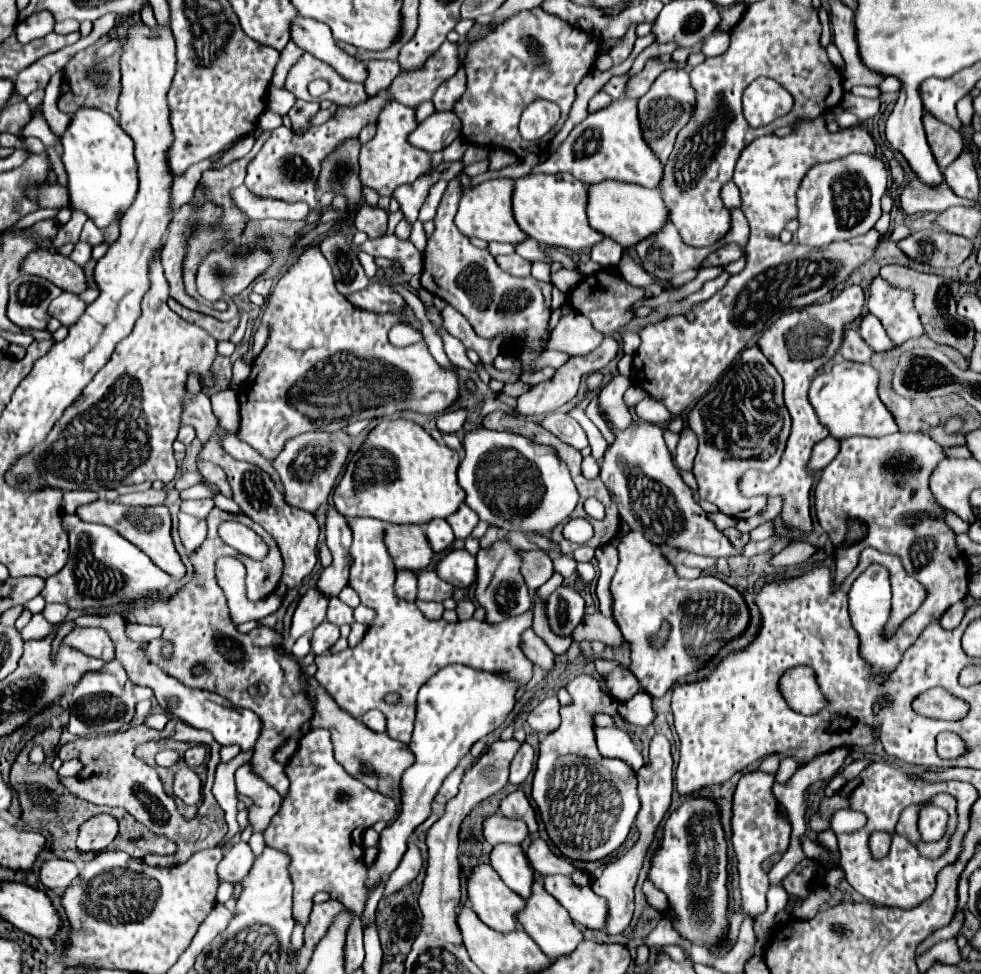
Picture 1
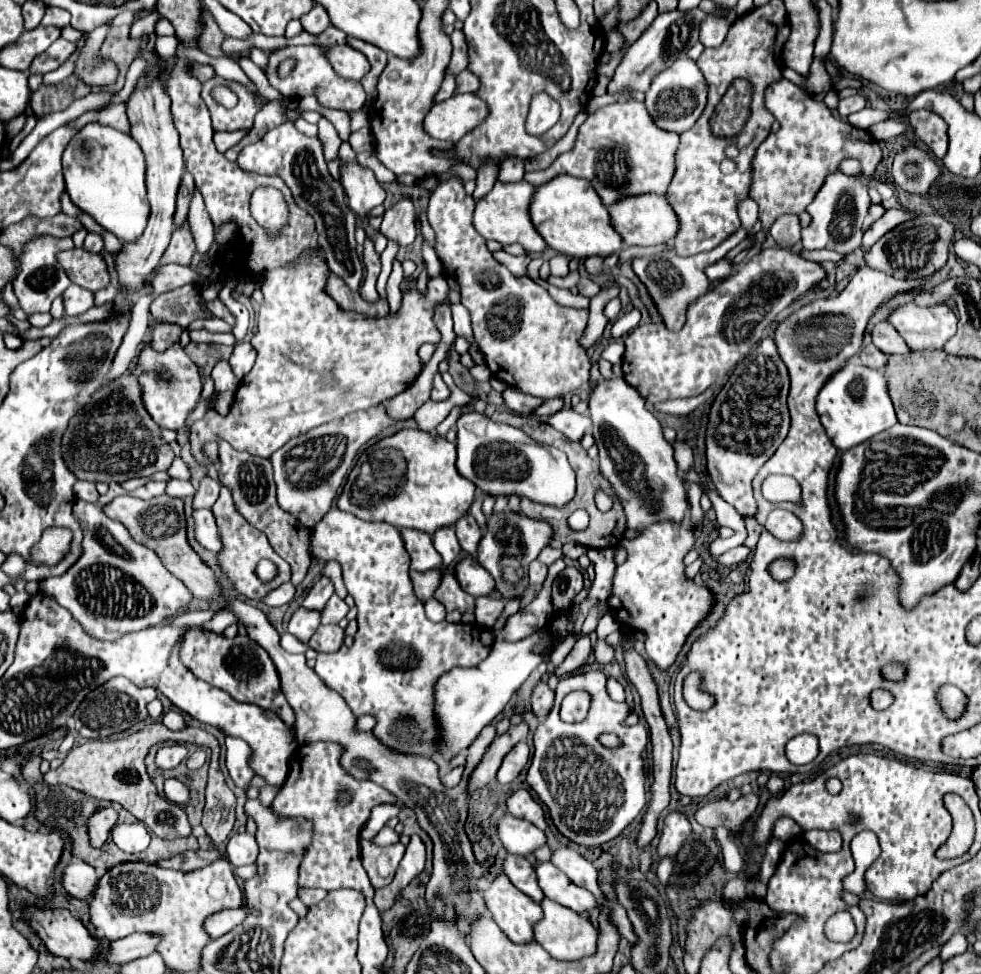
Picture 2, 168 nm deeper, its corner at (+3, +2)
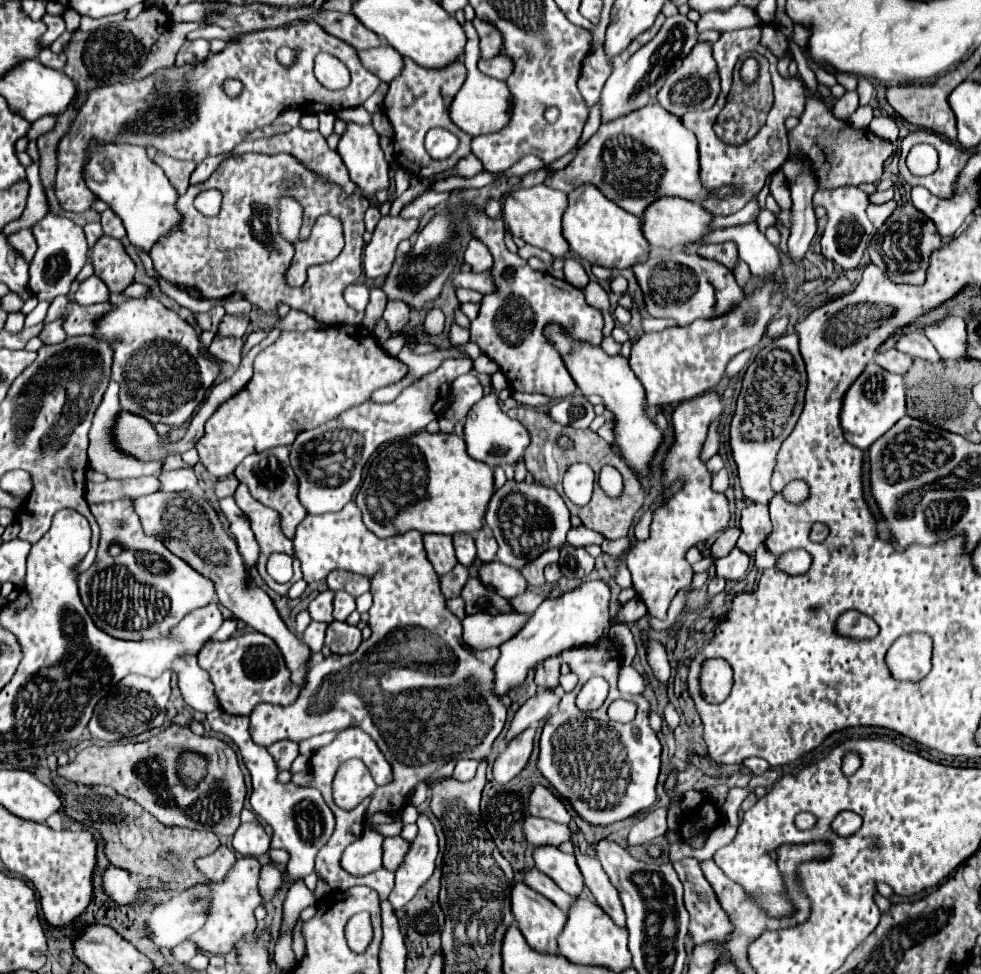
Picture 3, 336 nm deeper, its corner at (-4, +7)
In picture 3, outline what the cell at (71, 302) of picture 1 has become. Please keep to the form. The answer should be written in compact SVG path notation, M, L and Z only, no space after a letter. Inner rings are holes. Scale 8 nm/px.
M90 276L88 280L84 280L78 288L78 292L74 294L74 300L80 306L90 306L90 304L98 304L98 302L108 302L110 298L110 290L106 288L106 284L98 278L98 276Z

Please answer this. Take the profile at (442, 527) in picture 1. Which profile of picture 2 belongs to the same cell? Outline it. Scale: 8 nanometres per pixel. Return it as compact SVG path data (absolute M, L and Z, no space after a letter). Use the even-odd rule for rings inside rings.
M453 527L437 529L437 533L433 533L433 545L439 551L439 555L443 557L443 565L451 565L457 559L457 555L461 553Z

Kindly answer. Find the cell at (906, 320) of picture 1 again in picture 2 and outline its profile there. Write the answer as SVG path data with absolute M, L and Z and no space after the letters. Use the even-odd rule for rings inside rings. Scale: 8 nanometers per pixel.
M944 303L929 309L901 305L891 311L887 321L901 333L909 349L941 349L957 329L957 317Z

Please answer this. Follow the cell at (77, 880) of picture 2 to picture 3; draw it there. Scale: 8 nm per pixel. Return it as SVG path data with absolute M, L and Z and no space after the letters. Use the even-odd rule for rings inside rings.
M108 866L104 874L104 890L118 904L134 904L142 894L140 884L126 870L116 866Z

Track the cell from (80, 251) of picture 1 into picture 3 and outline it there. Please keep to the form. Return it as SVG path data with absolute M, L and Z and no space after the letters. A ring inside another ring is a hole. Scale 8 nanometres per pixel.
M108 208L102 212L102 220L100 220L102 228L104 228L104 234L112 236L112 238L124 238L126 236L126 230L124 230L124 224L122 220Z

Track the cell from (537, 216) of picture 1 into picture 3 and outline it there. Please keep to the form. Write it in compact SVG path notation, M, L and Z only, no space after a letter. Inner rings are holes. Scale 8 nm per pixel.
M584 184L568 194L568 208L562 226L564 226L564 238L568 240L570 248L576 254L580 254L590 264L598 264L610 270L632 268L640 260L648 258L652 250L642 232L642 218L628 214L626 210L610 202L592 184Z

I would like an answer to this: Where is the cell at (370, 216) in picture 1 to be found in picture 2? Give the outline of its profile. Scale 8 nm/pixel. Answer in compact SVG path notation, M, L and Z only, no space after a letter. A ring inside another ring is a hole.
M345 163L341 169L341 185L349 199L351 211L359 217L367 217L373 207L385 201L383 187L375 181L373 173L359 167L359 163Z

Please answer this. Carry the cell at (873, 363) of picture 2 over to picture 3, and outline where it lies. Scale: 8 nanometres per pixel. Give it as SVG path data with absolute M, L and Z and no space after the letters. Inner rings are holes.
M886 350L886 352L878 352L876 354L876 364L880 364L882 368L886 368L888 372L894 374L904 374L908 372L908 368L912 368L912 358L900 350Z

